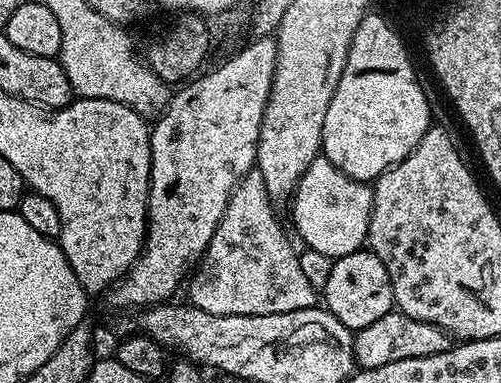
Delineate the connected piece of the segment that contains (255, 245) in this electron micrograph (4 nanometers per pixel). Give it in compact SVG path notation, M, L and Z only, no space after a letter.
M256 169L248 172L236 184L224 209L224 217L220 217L220 225L216 225L216 233L212 233L212 241L206 247L205 256L200 263L202 272L198 276L195 274L189 280L189 302L193 306L204 309L204 313L217 315L292 313L296 309L315 306L316 288L308 282L308 277L304 277L304 269L300 269L298 260L299 252L294 251L285 229L278 224L278 219L274 216L270 205L272 205L272 198L267 186L264 185L264 179Z

